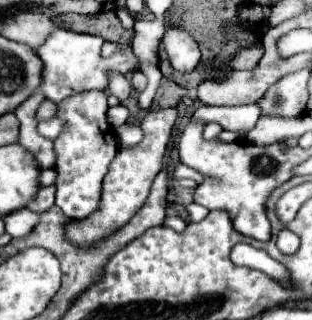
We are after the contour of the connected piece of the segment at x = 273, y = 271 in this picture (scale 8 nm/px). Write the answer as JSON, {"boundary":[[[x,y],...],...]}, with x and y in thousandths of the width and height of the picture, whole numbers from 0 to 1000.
{"boundary":[[[766,759],[740,784],[737,809],[753,828],[792,831],[811,825],[811,841],[833,841],[853,859],[891,872],[891,878],[923,878],[929,856],[904,825],[872,809],[846,781],[814,775],[788,759]]]}

